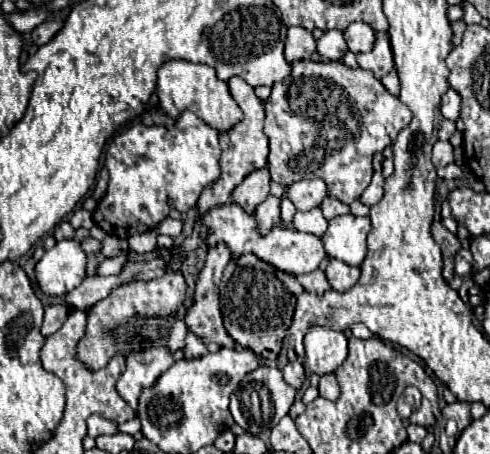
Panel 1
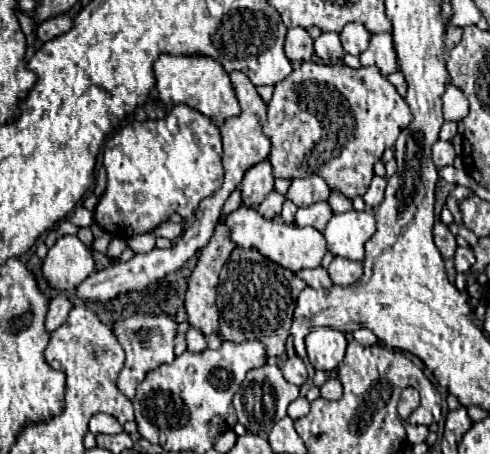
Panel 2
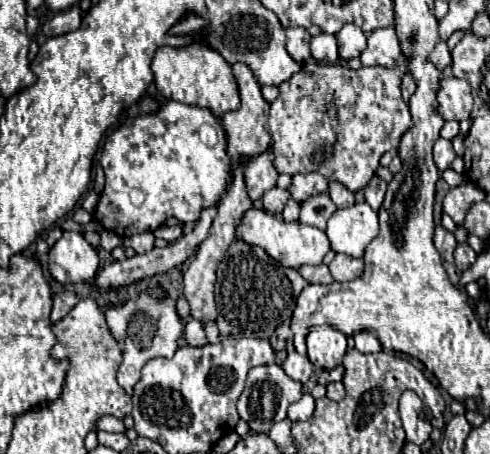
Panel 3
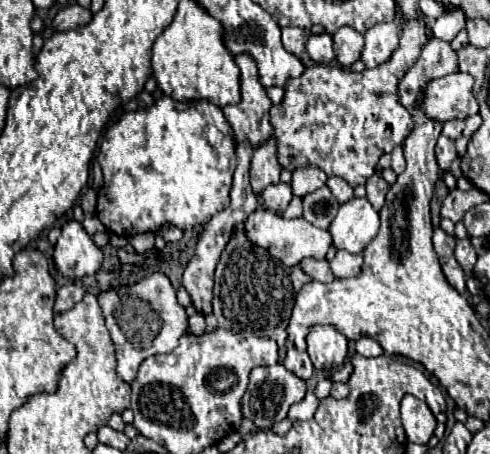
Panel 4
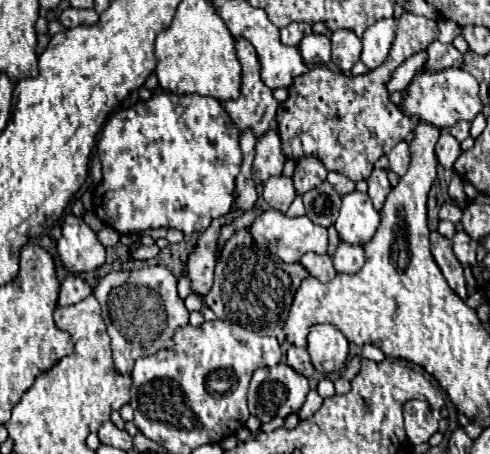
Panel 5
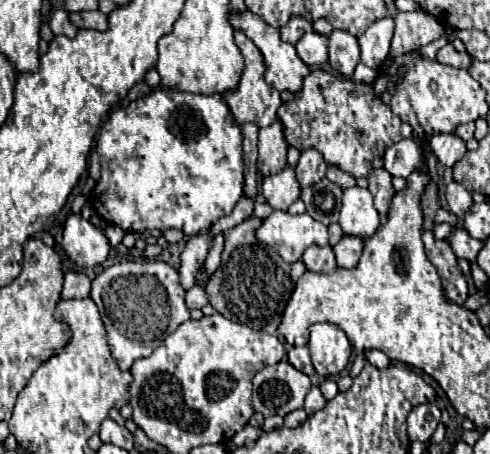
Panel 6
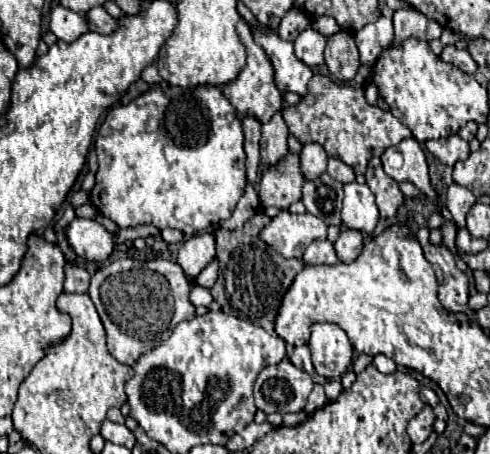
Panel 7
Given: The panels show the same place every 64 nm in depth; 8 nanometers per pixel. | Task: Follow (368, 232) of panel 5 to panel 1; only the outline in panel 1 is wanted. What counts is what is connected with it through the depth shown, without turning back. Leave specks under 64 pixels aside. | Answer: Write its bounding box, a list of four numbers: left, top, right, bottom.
[322,216,370,266]

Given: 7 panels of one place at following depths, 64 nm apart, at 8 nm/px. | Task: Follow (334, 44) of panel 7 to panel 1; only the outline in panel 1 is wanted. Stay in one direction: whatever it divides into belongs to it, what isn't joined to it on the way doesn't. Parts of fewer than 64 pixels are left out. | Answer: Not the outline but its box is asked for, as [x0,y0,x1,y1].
[344,22,376,54]

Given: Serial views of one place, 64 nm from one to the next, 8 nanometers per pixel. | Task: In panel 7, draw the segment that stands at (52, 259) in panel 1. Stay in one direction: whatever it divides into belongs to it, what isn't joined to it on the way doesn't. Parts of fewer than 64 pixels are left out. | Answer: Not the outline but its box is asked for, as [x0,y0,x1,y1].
[66,218,114,262]

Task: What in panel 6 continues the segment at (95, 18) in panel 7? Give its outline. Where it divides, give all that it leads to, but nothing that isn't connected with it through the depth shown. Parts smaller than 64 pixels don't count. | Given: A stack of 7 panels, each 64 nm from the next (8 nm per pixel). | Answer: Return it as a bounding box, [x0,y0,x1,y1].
[68,10,108,30]

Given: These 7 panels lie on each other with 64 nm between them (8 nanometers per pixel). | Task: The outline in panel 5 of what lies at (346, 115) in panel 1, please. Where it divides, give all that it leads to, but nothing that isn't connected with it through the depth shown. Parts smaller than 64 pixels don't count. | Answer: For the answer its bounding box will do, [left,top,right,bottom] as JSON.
[276,12,436,182]

